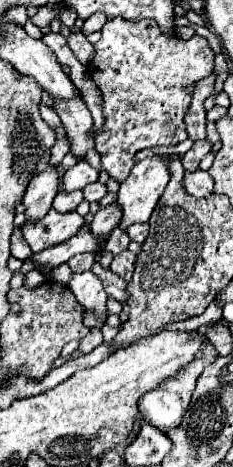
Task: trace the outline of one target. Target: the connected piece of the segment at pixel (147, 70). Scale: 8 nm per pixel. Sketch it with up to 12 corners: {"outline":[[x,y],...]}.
{"outline":[[112,18],[88,72],[102,90],[102,168],[188,138],[206,38]]}

